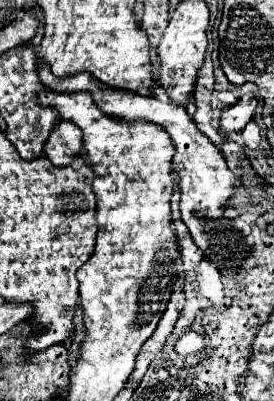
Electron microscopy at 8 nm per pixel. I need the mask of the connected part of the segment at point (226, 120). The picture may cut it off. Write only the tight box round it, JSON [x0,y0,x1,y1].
[219,94,257,138]

